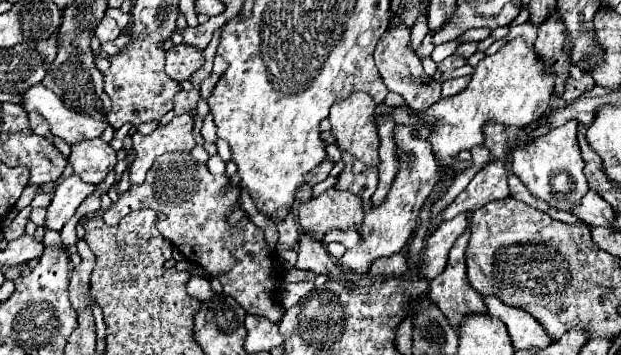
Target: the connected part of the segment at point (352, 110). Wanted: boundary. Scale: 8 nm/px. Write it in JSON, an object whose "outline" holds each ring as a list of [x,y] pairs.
{"outline":[[[353,93],[349,99],[335,103],[331,107],[331,133],[337,139],[337,147],[341,151],[351,153],[355,159],[363,161],[369,167],[377,167],[379,163],[379,155],[377,155],[377,147],[379,147],[379,137],[377,137],[377,127],[373,123],[373,113],[375,113],[375,101],[371,99],[371,95],[367,93]]]}

